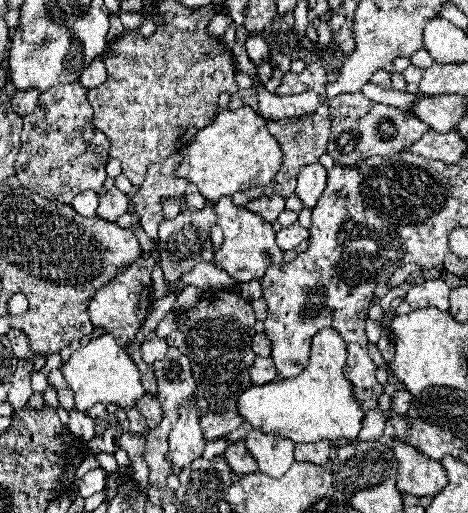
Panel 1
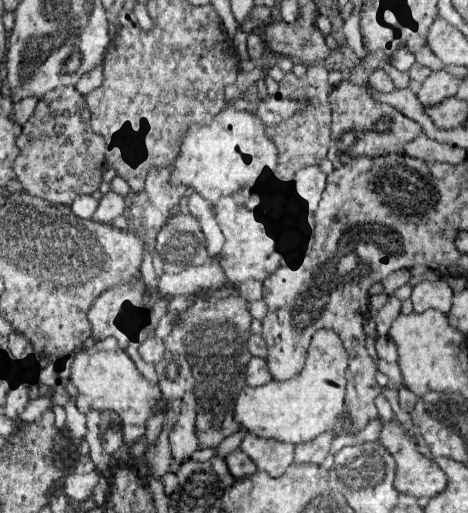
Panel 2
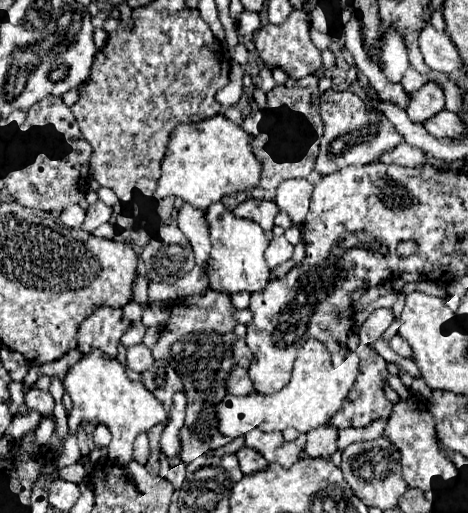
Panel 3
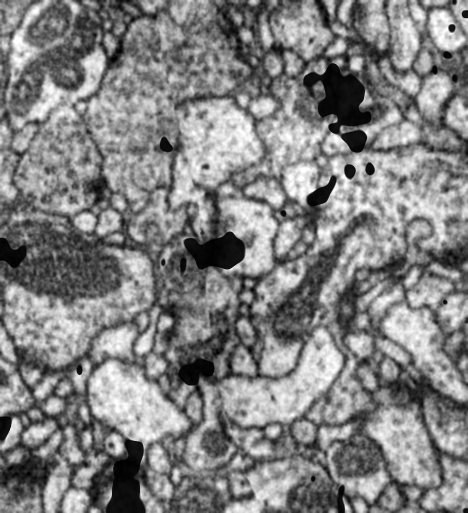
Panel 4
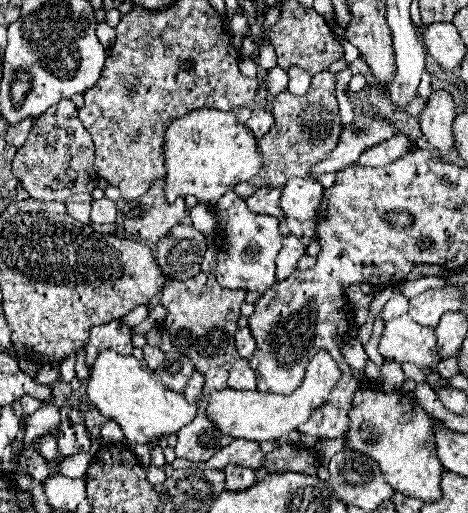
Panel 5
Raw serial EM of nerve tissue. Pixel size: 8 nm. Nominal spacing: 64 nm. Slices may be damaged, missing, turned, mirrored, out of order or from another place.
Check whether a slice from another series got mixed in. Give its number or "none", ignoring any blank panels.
none

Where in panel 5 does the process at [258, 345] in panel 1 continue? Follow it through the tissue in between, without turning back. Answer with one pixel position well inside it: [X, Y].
[246, 345]

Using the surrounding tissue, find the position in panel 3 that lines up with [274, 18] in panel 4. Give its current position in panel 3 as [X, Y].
[266, 38]

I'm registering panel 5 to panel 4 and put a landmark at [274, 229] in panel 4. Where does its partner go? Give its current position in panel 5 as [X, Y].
[277, 241]

